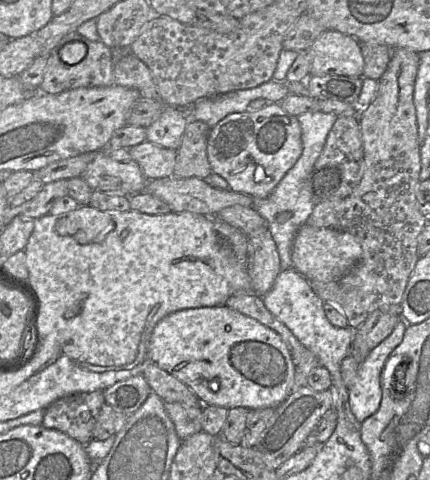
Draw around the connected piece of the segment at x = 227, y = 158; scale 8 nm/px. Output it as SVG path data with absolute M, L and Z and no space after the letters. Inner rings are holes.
M268 103L257 111L232 113L211 128L207 139L207 157L212 172L226 180L229 189L253 199L267 198L302 153L301 128L296 116L285 111L280 103Z

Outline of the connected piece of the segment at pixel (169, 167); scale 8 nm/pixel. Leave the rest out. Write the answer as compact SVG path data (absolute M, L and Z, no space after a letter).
M149 141L125 149L140 166L147 180L173 175L177 150L163 148Z

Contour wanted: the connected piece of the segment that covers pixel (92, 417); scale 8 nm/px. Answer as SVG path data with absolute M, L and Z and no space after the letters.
M102 391L69 395L45 409L41 425L60 431L86 446L92 441L92 432L103 405L107 404Z

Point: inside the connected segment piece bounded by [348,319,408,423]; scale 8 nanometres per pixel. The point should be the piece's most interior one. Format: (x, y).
(365, 394)

